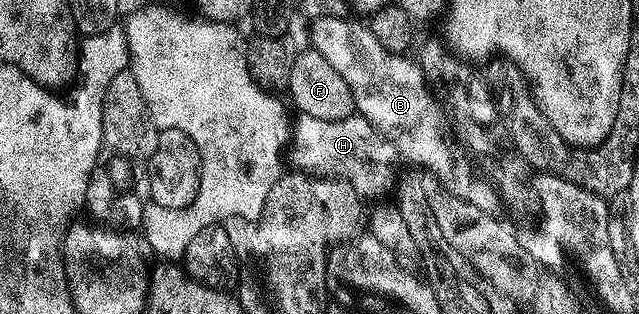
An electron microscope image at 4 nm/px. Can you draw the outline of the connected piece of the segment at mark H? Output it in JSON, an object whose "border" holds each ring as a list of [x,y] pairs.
{"border":[[[354,113],[339,121],[319,121],[319,117],[303,114],[296,118],[291,147],[293,143],[298,172],[323,179],[340,179],[350,183],[362,197],[381,195],[388,189],[393,177],[393,159],[398,158],[398,153],[361,115]]]}

